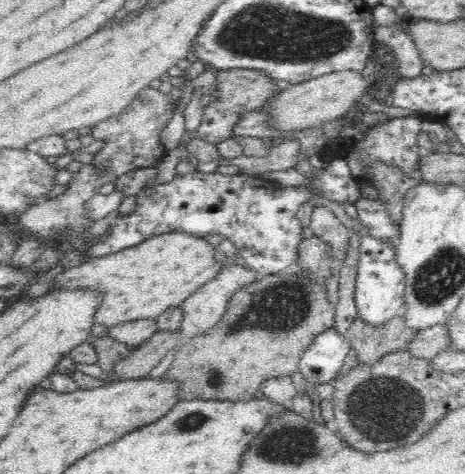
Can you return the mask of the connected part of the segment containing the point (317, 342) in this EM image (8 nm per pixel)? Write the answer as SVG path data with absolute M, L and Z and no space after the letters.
M335 328L318 334L298 362L299 372L304 375L308 387L332 384L344 366L349 350L346 337Z

